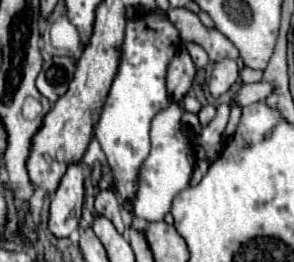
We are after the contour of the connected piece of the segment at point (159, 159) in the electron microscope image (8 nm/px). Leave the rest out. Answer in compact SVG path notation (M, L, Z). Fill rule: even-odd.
M172 103L168 109L160 111L152 119L150 141L152 141L150 155L146 157L146 161L142 163L142 167L138 171L136 195L132 199L126 199L126 201L122 199L120 205L126 213L130 213L138 219L164 221L164 215L170 211L170 203L172 203L174 195L190 185L194 163L196 163L194 147L192 147L192 141L188 137L186 127L182 125L182 113L180 113L180 107L176 103Z

